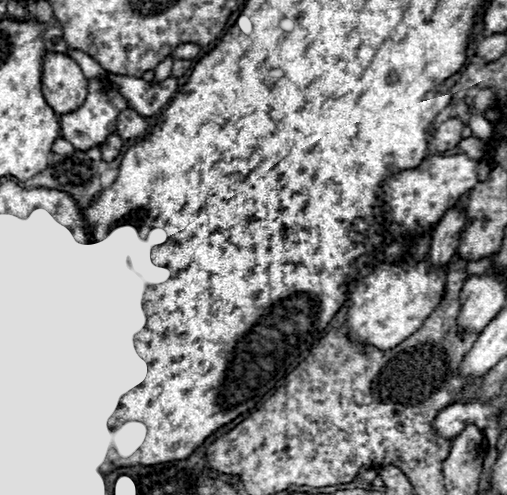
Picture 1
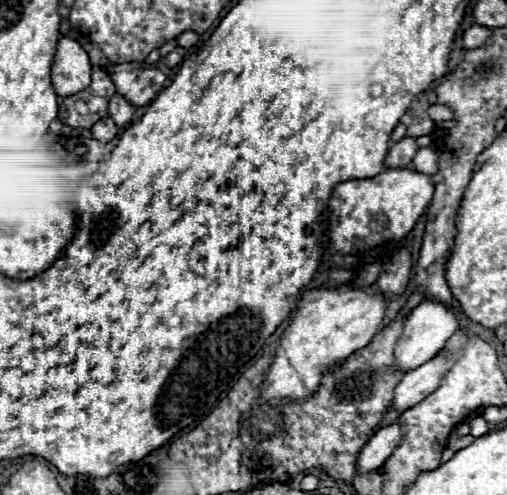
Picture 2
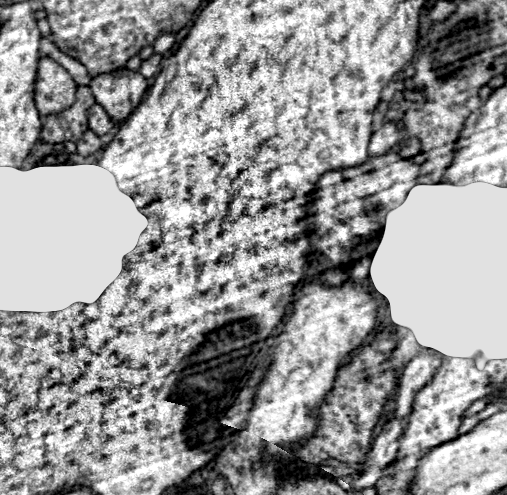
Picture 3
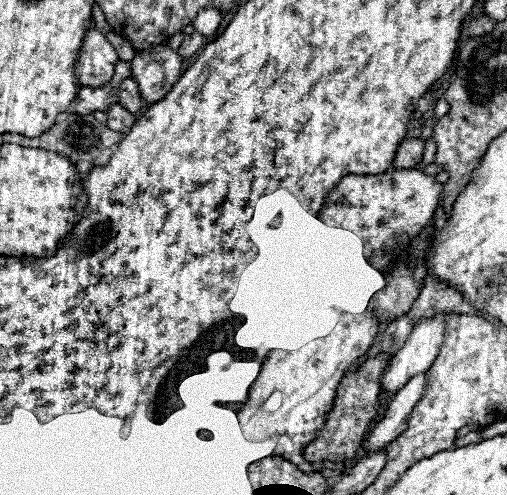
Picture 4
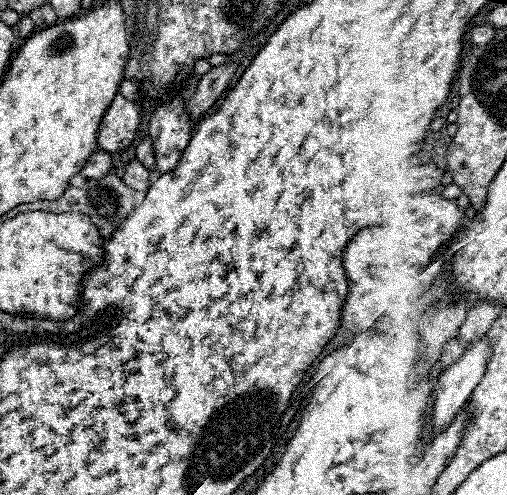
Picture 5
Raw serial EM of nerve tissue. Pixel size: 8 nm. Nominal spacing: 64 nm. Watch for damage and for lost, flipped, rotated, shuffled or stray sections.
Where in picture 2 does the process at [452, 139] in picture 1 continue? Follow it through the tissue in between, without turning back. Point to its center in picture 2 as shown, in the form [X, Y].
[402, 154]

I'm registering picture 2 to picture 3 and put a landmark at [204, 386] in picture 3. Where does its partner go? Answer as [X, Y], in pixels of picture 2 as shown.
[193, 383]

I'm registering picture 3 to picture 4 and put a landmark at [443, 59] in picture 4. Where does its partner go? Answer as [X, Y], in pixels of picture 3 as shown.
[402, 47]

